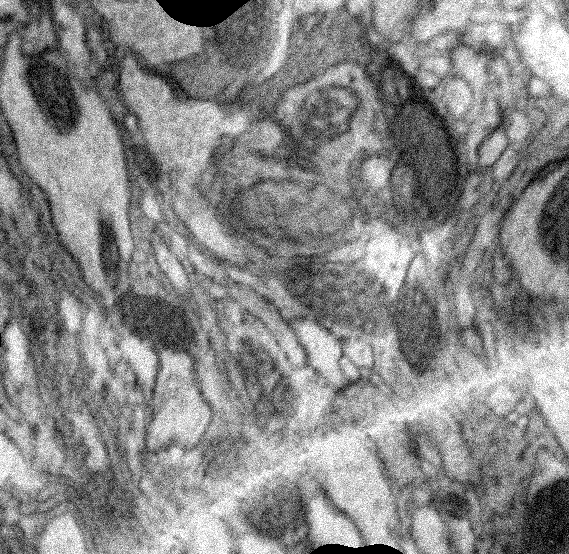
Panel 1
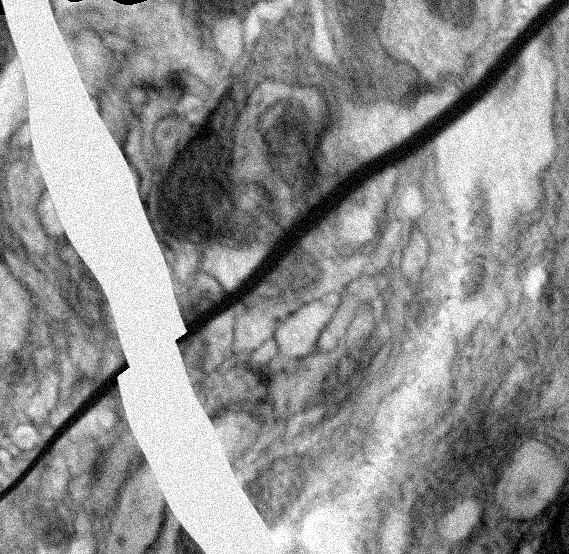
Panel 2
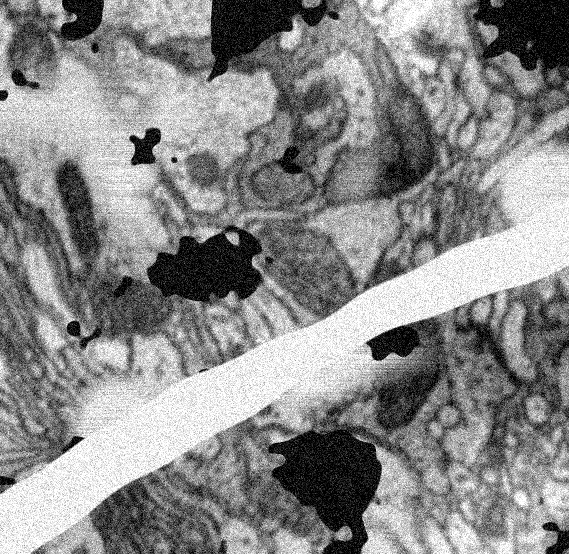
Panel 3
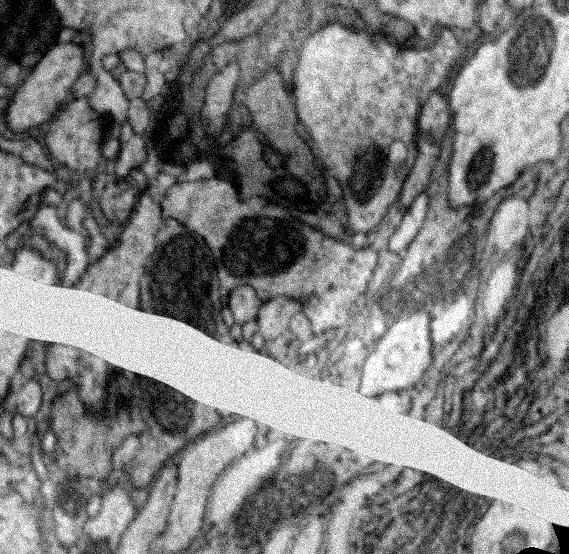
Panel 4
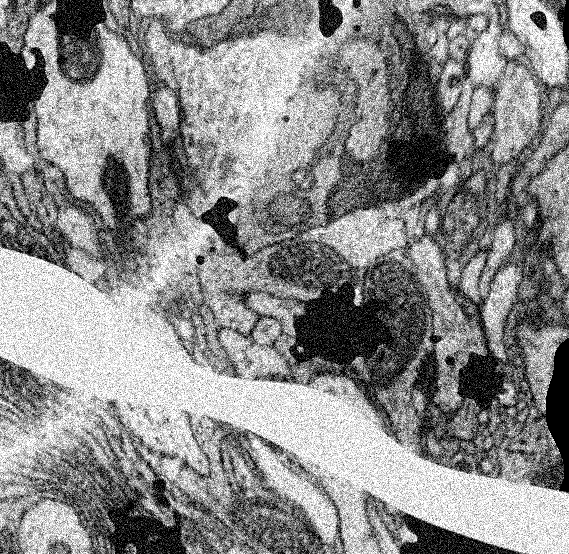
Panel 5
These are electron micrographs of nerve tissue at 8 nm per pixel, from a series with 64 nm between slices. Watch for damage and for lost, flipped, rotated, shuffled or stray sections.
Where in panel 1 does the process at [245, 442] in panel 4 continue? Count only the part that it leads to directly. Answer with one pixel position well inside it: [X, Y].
[349, 470]

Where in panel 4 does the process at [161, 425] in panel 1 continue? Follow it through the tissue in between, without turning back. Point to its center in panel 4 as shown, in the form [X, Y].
[400, 359]

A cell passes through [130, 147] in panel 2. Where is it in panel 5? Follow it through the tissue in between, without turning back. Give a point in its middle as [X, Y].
[480, 102]

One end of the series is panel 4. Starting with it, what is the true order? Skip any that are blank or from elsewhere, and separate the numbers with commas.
4, 5, 3, 2, 1

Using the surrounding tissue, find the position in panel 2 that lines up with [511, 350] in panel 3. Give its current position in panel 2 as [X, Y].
[49, 389]

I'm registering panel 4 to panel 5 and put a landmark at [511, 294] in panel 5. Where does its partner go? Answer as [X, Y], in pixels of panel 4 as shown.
[57, 252]

